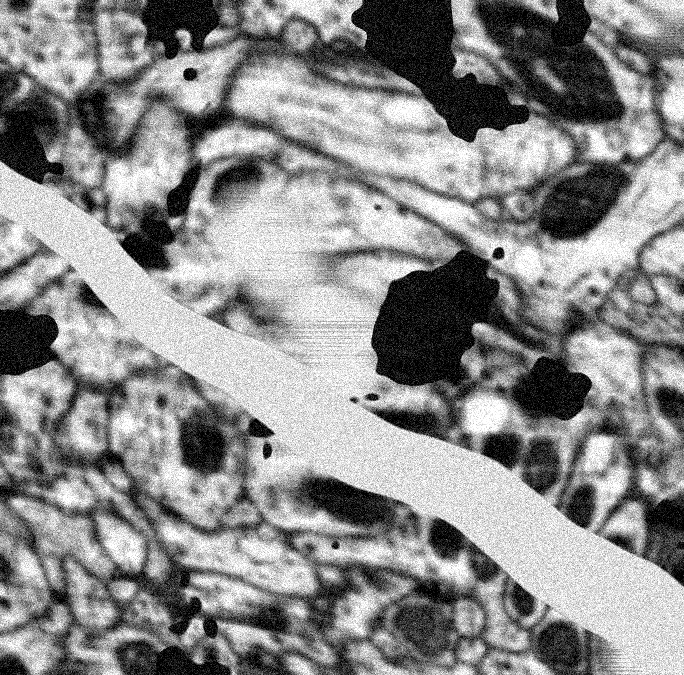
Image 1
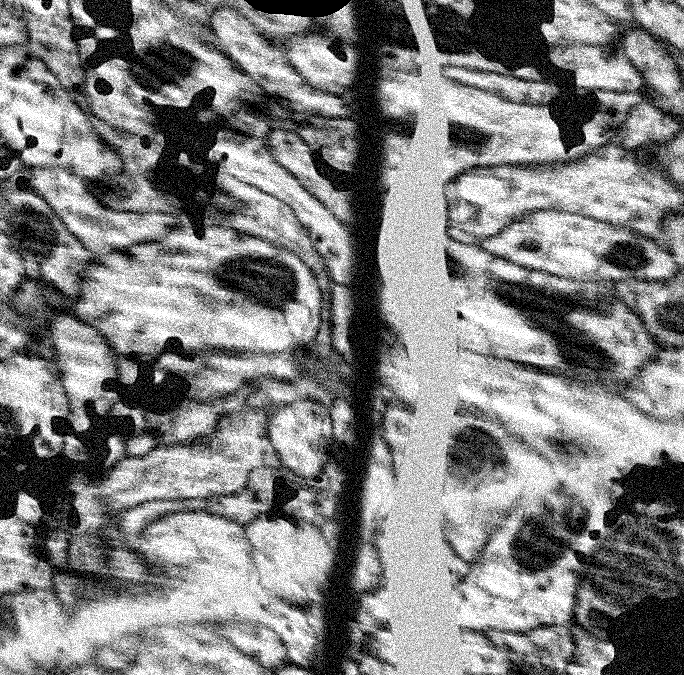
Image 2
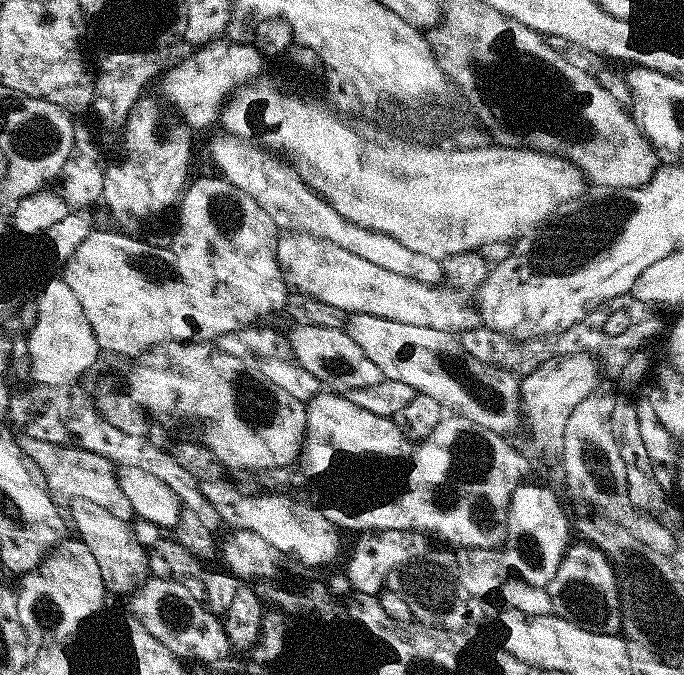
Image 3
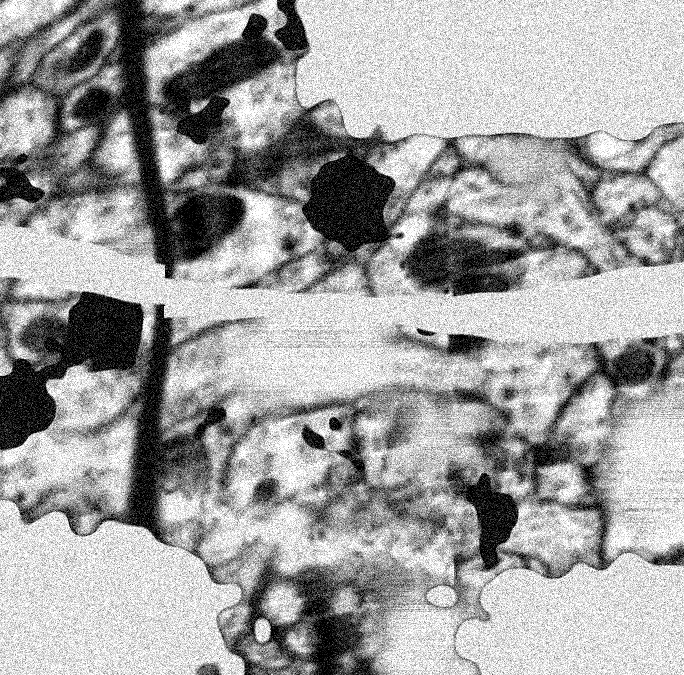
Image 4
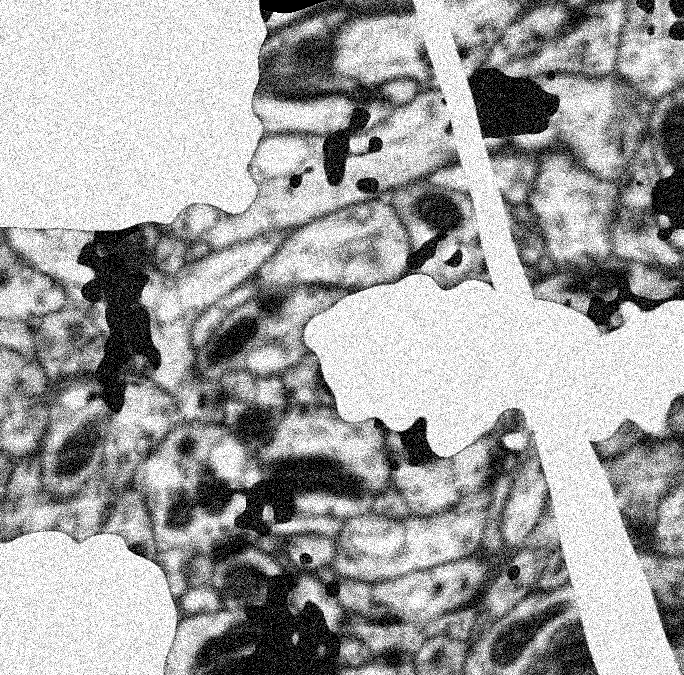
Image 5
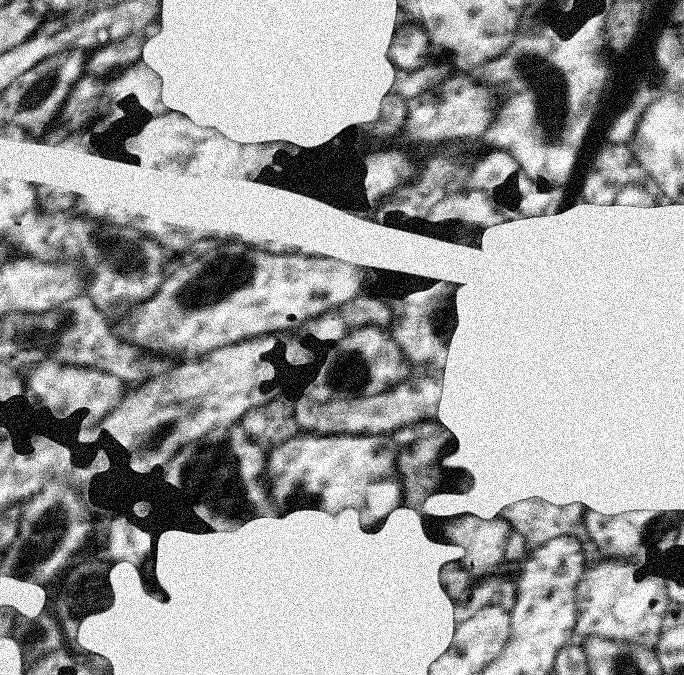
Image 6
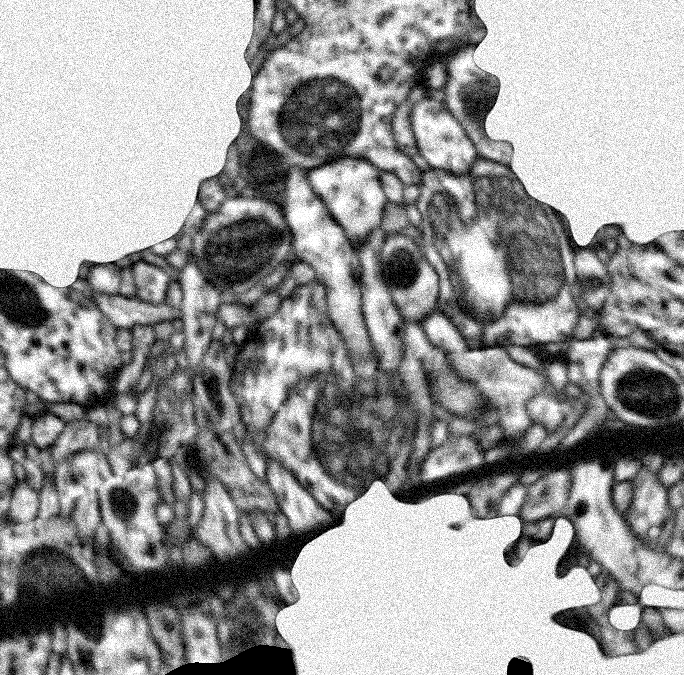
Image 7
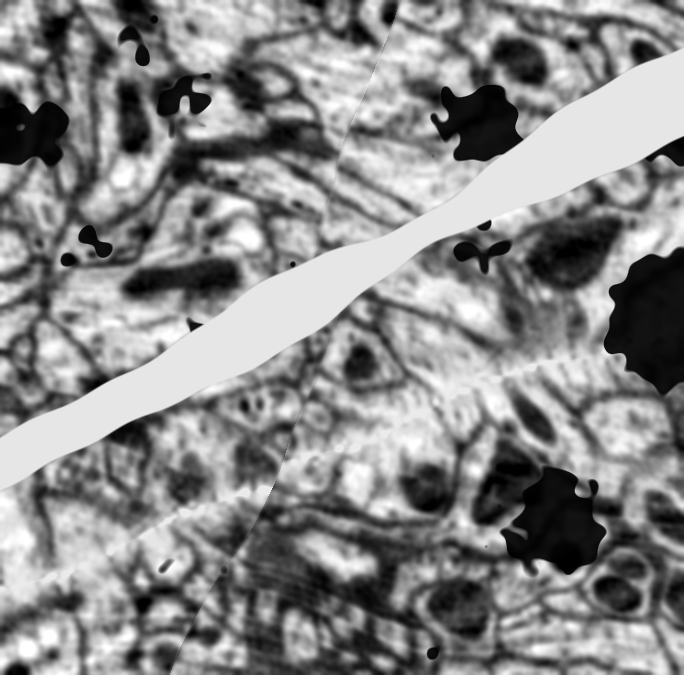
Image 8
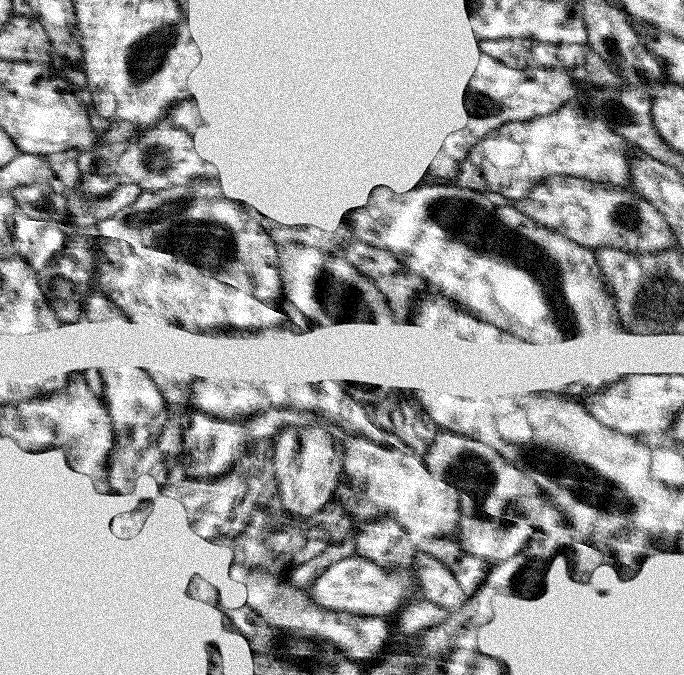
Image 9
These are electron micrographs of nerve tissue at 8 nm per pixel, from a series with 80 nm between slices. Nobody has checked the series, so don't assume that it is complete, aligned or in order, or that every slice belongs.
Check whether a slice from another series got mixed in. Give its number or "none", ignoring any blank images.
7

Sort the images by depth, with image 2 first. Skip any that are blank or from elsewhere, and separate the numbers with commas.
2, 9, 4, 6, 8, 3, 1, 5

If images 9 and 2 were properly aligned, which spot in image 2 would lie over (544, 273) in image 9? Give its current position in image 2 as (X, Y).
(532, 306)

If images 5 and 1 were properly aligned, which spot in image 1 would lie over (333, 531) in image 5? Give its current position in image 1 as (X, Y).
(309, 547)

